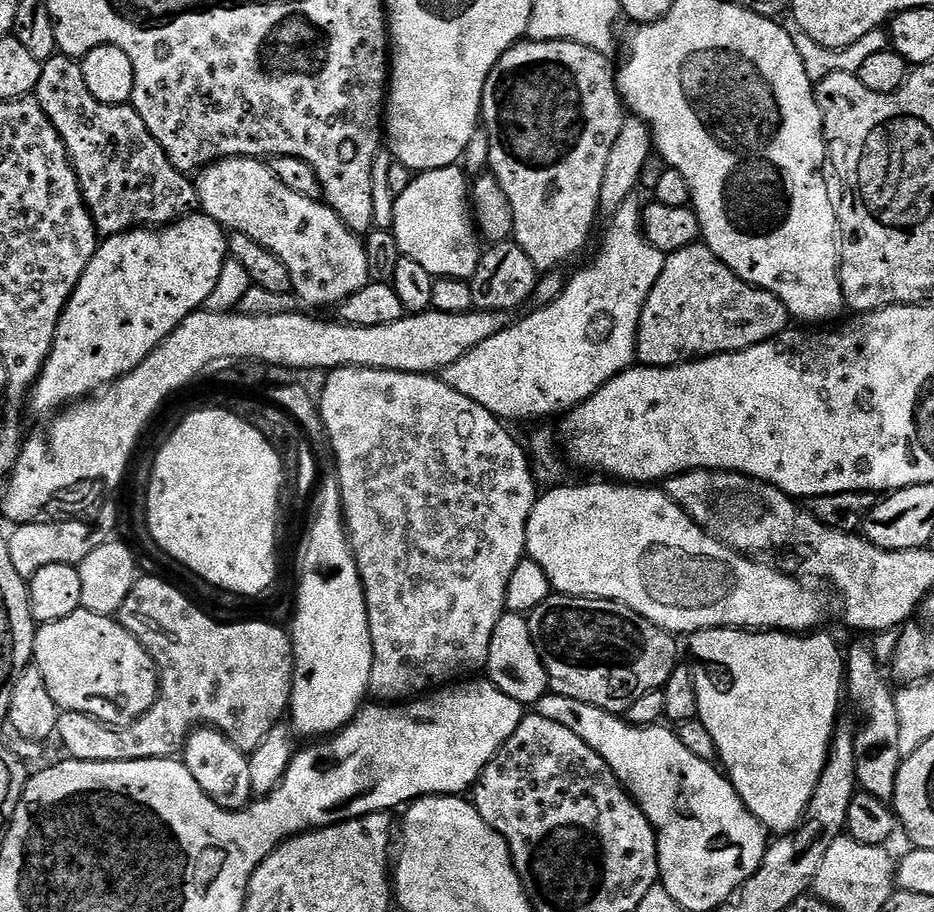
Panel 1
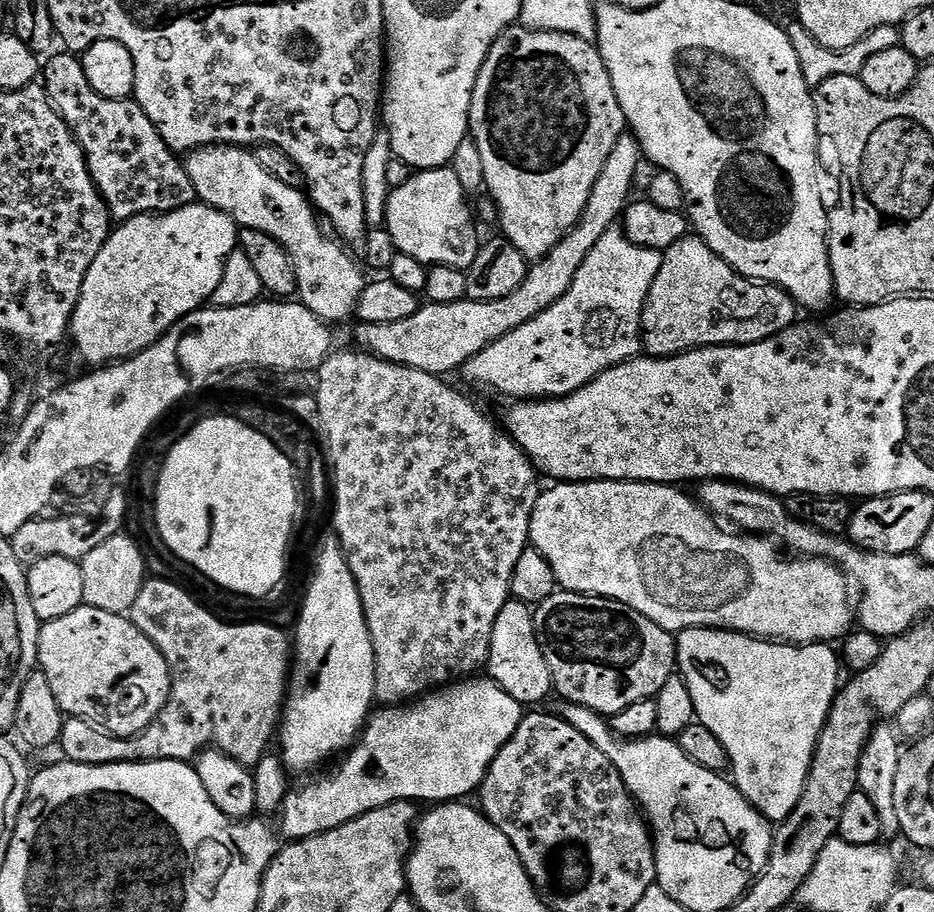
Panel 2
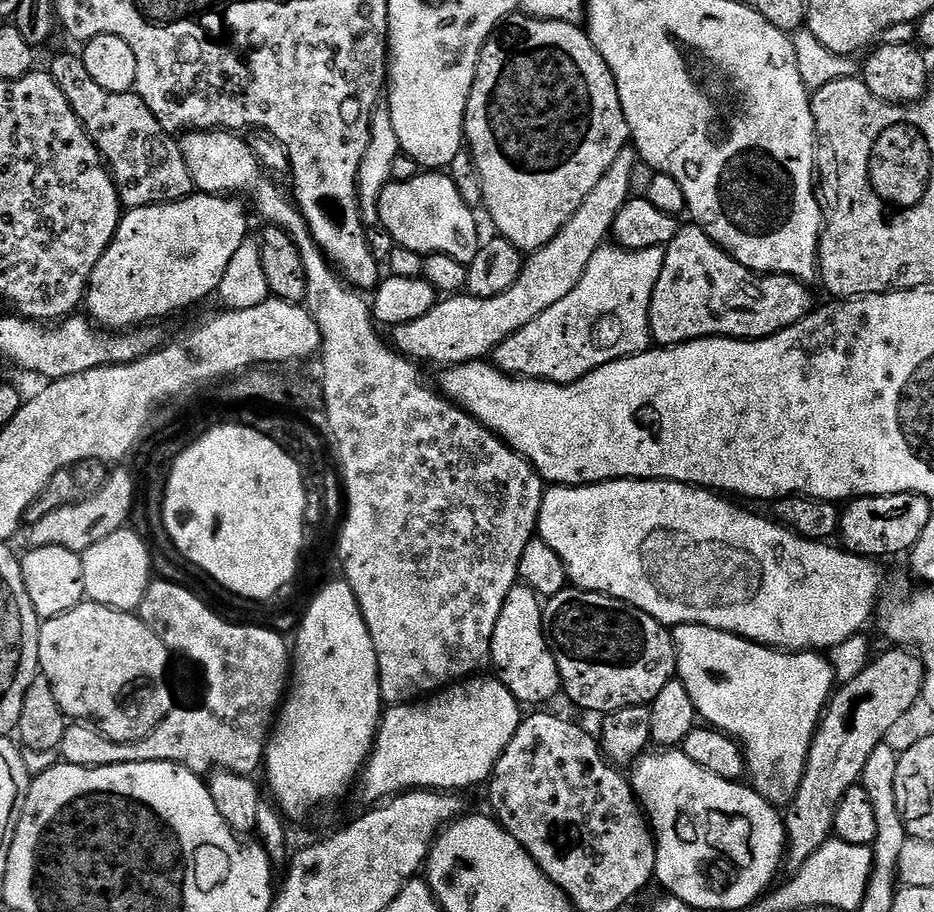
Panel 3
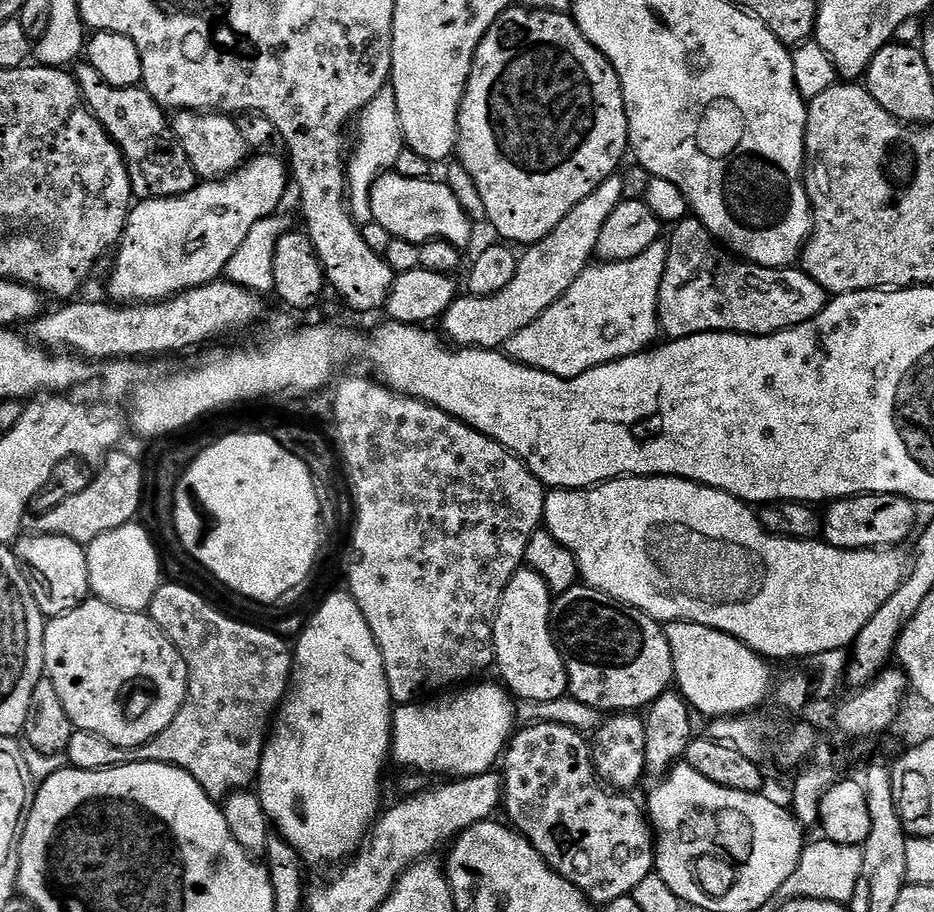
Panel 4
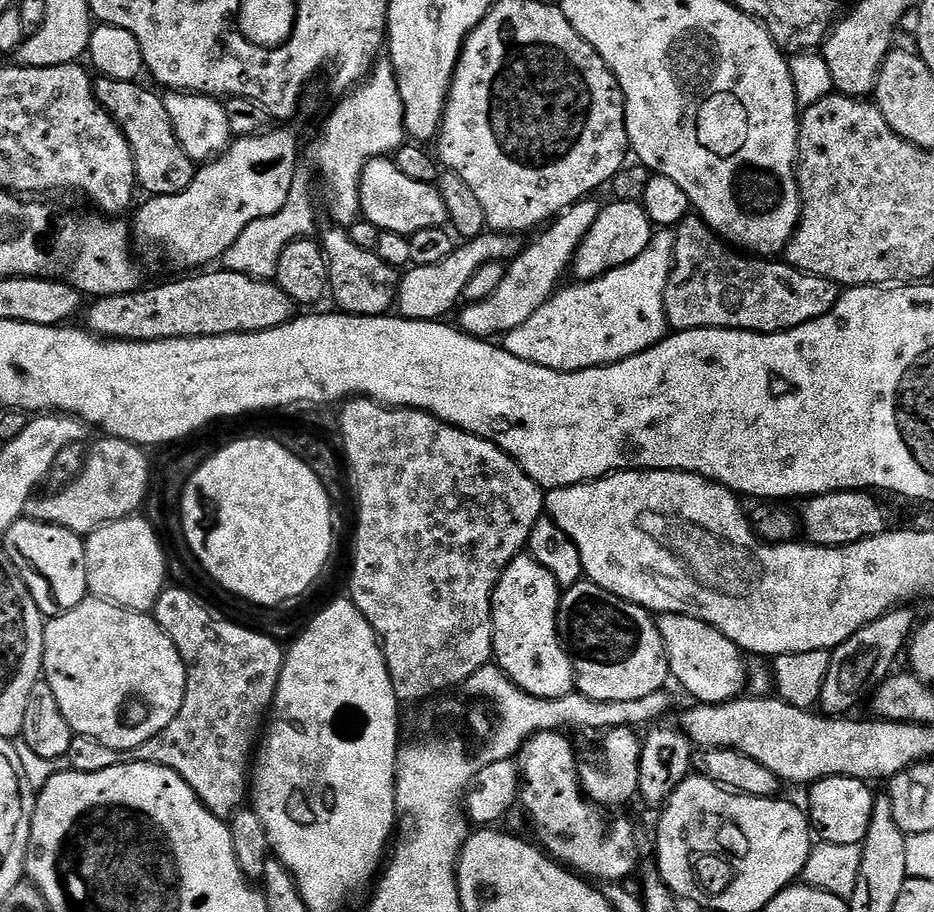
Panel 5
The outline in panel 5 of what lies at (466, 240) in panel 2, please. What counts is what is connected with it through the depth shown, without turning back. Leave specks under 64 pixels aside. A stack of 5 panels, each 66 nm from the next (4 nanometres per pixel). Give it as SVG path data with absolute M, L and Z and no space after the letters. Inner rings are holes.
M392 158L372 160L365 166L364 173L360 175L360 210L363 219L374 222L381 232L397 232L406 237L418 230L441 227L448 219L446 202L442 202L435 184L406 178Z

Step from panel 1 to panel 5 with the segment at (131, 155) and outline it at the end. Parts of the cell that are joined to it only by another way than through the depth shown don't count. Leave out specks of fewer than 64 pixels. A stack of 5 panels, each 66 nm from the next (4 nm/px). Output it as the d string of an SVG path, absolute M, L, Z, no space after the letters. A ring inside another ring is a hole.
M100 78L95 81L94 87L101 106L116 119L116 125L124 131L126 142L130 142L137 185L143 191L145 188L149 197L177 196L190 186L196 176L197 165L186 154L186 150L182 150L174 134L170 114L166 114L163 95L159 91L151 92L142 85L135 80Z

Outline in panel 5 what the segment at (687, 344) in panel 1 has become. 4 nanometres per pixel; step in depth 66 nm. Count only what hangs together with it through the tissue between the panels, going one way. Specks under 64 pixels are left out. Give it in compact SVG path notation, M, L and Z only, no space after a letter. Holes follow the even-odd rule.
M699 215L685 216L681 224L675 225L674 231L676 241L672 269L664 295L669 329L685 332L695 328L739 328L741 332L785 332L814 318L822 318L822 314L830 311L842 295L841 285L833 280L807 275L799 268L790 267L787 262L772 264L776 262L730 250L729 245L717 236Z

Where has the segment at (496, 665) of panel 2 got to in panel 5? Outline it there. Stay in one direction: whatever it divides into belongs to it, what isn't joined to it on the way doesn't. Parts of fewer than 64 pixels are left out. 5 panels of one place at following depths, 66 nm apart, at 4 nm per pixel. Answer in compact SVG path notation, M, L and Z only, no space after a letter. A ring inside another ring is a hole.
M527 554L515 556L510 566L506 566L492 595L492 650L495 663L526 694L543 700L561 700L576 687L576 669L572 666L572 657L556 628L556 611L561 595L562 589L554 582L550 570Z

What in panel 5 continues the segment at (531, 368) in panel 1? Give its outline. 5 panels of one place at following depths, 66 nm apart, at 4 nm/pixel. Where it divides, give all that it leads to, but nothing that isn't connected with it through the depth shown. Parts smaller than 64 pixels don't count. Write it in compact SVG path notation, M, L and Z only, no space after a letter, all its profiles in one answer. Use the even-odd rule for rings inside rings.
M657 231L646 246L646 250L642 250L642 254L634 258L634 262L616 268L605 276L599 276L597 280L576 282L573 283L573 288L565 287L557 291L552 299L543 304L526 323L505 332L502 346L510 354L514 354L514 358L522 358L526 362L534 362L538 366L546 366L550 370L559 372L581 372L587 368L617 364L619 360L625 360L634 354L653 348L658 341L665 339L669 331L664 295L672 269L675 241L675 231Z

